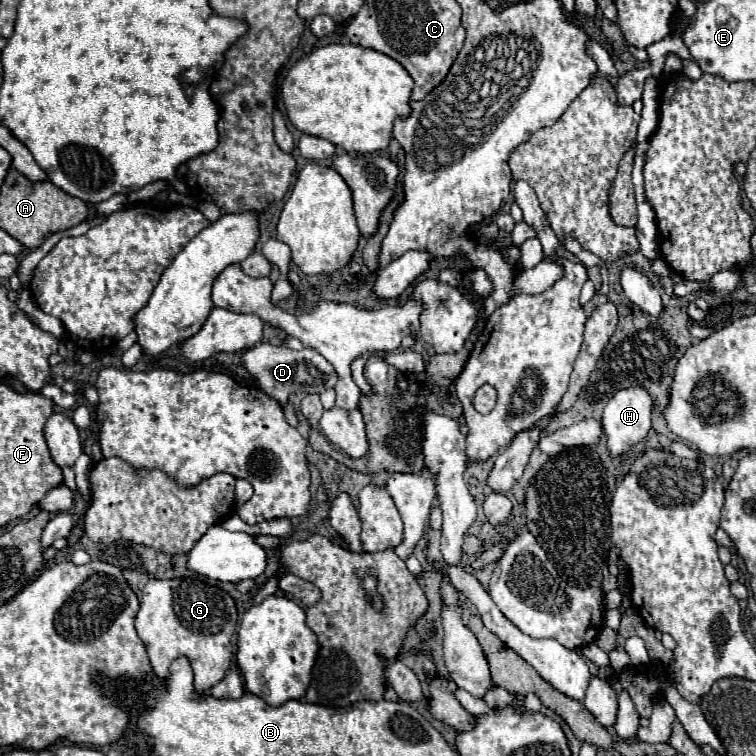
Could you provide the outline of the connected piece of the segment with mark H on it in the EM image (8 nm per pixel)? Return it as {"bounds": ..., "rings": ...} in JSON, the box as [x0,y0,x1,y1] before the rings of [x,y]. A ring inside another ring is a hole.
{"bounds":[603,387,653,457],"rings":[[[643,387],[621,389],[605,405],[603,431],[613,457],[643,441],[651,429],[653,399]]]}

